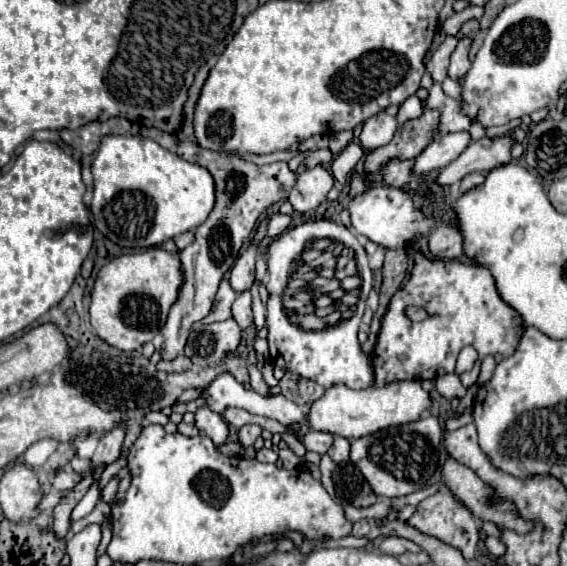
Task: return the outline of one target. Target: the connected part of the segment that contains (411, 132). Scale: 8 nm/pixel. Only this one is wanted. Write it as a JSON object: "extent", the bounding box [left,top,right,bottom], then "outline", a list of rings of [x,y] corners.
{"extent":[366,108,440,172],"outline":[[[426,108],[420,118],[408,120],[406,124],[400,124],[394,138],[386,144],[376,148],[366,156],[366,172],[378,170],[382,164],[386,164],[390,158],[416,158],[438,134],[440,124],[440,110]]]}

